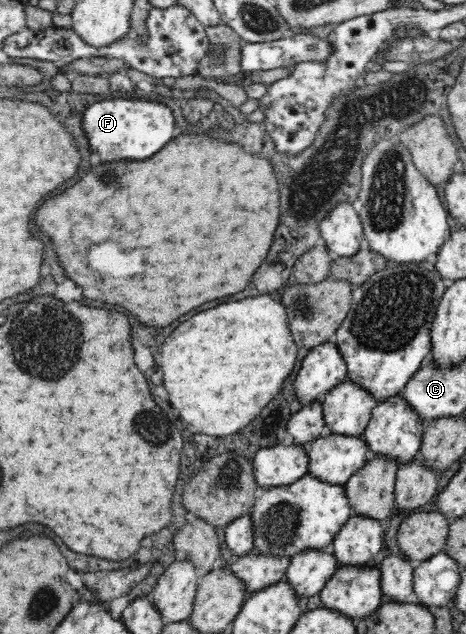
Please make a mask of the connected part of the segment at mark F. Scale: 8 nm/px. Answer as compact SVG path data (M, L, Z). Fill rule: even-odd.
M149 97L146 99L103 99L88 105L83 114L84 129L90 152L100 156L102 162L118 162L118 160L146 160L154 156L154 152L162 150L176 134L176 124L172 111L162 103L156 103Z

